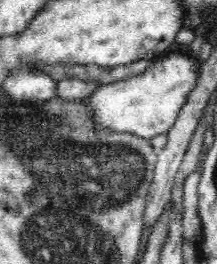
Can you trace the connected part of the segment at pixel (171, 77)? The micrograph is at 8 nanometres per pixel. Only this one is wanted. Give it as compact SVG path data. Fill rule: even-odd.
M171 54L171 58L160 58L143 74L101 85L88 97L88 104L95 113L97 124L115 132L129 132L144 139L165 134L176 122L177 112L184 106L188 96L195 90L200 78L199 62L189 54Z

